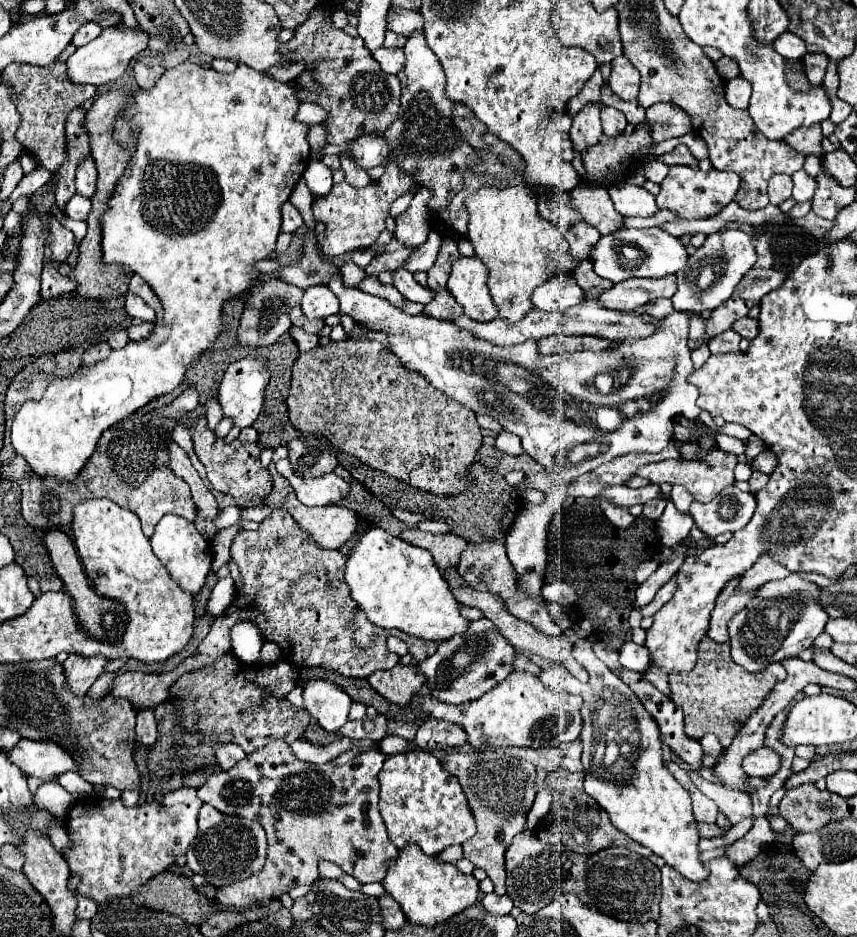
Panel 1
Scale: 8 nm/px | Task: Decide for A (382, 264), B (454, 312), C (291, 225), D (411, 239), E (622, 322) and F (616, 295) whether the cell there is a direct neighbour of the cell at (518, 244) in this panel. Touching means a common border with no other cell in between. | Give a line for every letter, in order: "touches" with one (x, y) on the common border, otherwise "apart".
A: apart
B: apart
C: apart
D: apart
E: touches (514, 322)
F: apart

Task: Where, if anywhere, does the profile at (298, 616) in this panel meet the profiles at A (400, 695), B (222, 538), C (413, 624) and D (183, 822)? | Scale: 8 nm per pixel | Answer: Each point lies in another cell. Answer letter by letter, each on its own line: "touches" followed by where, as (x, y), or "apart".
A: touches (382, 669)
B: touches (231, 544)
C: touches (370, 620)
D: apart

